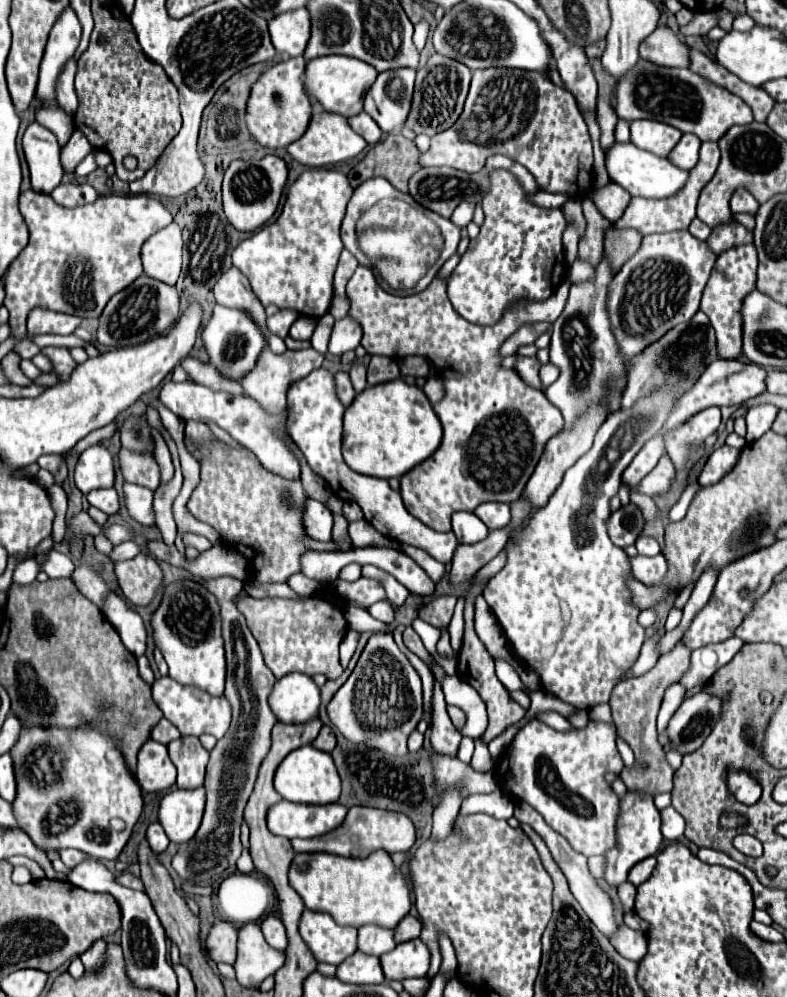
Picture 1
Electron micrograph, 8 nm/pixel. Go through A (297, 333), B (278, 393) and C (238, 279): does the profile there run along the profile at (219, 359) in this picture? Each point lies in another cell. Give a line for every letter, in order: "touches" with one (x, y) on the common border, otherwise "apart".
A: apart
B: touches (254, 363)
C: touches (241, 309)

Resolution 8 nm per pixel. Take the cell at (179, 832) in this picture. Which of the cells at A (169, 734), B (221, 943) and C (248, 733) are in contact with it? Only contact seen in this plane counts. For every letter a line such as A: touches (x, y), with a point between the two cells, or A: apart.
A: apart
B: apart
C: touches (192, 837)

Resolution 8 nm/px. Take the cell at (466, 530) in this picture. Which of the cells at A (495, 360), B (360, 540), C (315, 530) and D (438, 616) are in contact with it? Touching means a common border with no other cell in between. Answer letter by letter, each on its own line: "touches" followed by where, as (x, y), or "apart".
A: touches (458, 511)
B: apart
C: apart
D: apart

